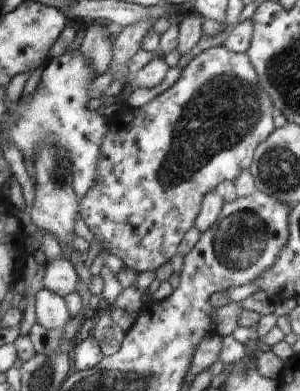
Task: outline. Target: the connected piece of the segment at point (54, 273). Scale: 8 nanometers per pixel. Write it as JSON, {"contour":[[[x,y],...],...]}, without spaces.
{"contour":[[[63,256],[62,258],[49,259],[45,265],[43,287],[54,294],[65,298],[75,292],[78,286],[78,276],[74,266]]]}

